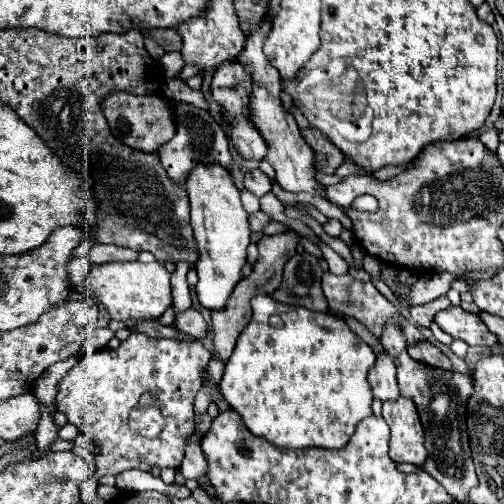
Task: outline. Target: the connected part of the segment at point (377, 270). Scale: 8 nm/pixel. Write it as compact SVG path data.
M365 254L363 259L363 269L365 269L373 279L381 279L381 263L379 259Z

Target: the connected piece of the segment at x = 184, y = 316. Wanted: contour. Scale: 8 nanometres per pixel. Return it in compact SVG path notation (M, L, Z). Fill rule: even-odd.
M189 308L189 310L181 312L181 314L177 314L175 328L189 334L195 340L201 340L201 338L207 336L207 322L201 316L201 312L195 310L195 308Z

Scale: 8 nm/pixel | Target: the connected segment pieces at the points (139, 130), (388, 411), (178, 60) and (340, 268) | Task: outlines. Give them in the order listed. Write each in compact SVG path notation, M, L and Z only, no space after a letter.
M111 92L101 100L101 110L111 126L113 136L135 150L157 152L157 148L169 142L177 130L173 120L173 108L161 96L135 96L129 92Z
M401 396L395 402L383 402L383 418L391 430L389 458L421 468L429 452L425 450L425 430L413 408L413 400Z
M167 52L160 59L166 78L171 79L172 72L180 72L185 66L184 60L180 56L181 54L179 52Z
M319 244L319 248L323 250L323 256L325 256L325 260L327 260L327 264L329 264L329 270L333 272L333 274L345 274L347 270L349 270L349 266L347 266L347 262L337 254L337 252L333 252L329 246L321 246Z

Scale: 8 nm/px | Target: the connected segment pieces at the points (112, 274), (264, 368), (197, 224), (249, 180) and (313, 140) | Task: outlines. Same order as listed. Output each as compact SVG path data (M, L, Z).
M109 262L91 266L89 286L97 292L97 298L105 304L109 316L119 322L127 320L159 320L163 312L171 306L171 274L161 262L141 264L141 262Z
M263 294L263 296L255 296L255 298L251 300L251 308L253 308L251 322L249 322L249 324L243 328L243 332L239 334L237 344L235 344L235 350L233 350L233 354L229 356L229 362L227 362L223 380L221 380L221 384L219 384L221 394L225 396L225 400L229 402L229 406L241 414L245 426L247 426L255 436L261 436L261 438L265 438L267 442L271 442L271 444L275 444L275 446L293 448L293 450L297 450L297 448L313 448L313 446L317 446L317 448L335 448L335 450L343 448L343 446L349 442L349 438L353 436L357 424L359 424L363 418L367 418L367 416L373 414L373 412L371 412L371 400L373 400L373 396L371 396L371 388L369 388L369 382L367 382L367 374L369 374L369 370L373 368L373 364L375 364L375 360L377 360L375 352L373 352L357 334L353 334L353 332L349 330L349 326L347 326L345 320L341 320L339 316L329 316L329 312L311 312L311 310L307 310L307 308L303 308L303 306L281 304L281 302L277 302L277 300L273 300L271 296L265 296L265 294Z
M197 164L187 178L187 194L191 202L191 226L199 246L199 262L195 264L199 282L195 286L201 306L209 310L225 308L225 302L241 280L241 268L245 266L249 246L249 222L247 212L241 206L239 190L233 186L229 172L219 164Z
M259 168L247 172L243 182L245 182L245 188L247 188L249 192L253 192L255 196L259 196L259 198L271 190L271 182L269 182L269 178L267 178Z
M309 126L309 128L301 130L301 134L315 152L315 162L313 164L315 164L317 170L321 170L325 174L333 174L337 170L337 166L341 166L345 162L343 152L317 128Z

